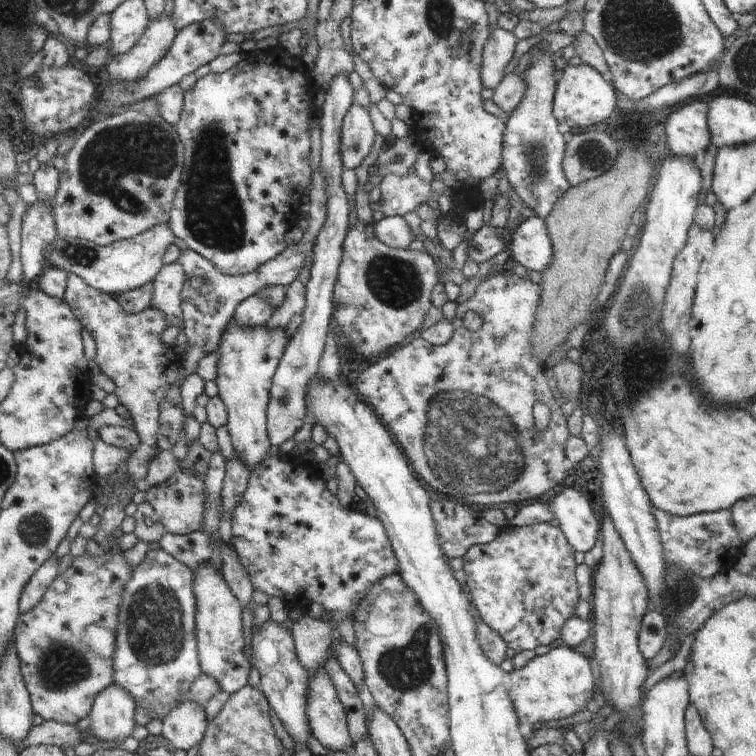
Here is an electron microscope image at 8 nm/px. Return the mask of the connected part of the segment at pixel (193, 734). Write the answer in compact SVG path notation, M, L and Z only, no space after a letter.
M187 698L163 720L162 736L175 748L189 750L201 744L209 728L205 706Z

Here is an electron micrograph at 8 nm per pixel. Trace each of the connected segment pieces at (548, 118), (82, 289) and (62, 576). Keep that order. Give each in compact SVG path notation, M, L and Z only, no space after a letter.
M535 46L529 52L530 65L521 74L528 84L528 90L525 91L523 102L510 115L507 128L504 130L504 160L501 169L505 171L521 202L529 205L536 215L543 219L571 185L563 171L563 128L552 113L555 78L551 54Z
M69 273L68 287L63 299L72 306L85 330L90 332L96 342L95 362L100 367L101 372L105 373L116 384L114 394L117 396L119 403L124 405L130 412L130 416L134 420L134 428L139 433L142 442L146 442L151 446L158 446L158 436L161 428L161 403L164 402L169 389L182 380L180 370L184 362L184 354L180 355L174 349L175 346L167 346L163 342L163 332L169 325L165 313L151 305L141 312L128 314L115 296L97 290L84 277L75 273Z
M109 549L104 555L99 555L98 557L85 551L80 557L73 558L67 569L63 569L59 573L59 576L52 582L52 586L45 593L44 599L32 611L21 613L20 622L16 626L14 645L20 656L22 672L24 673L25 682L28 685L28 691L32 697L34 711L45 721L57 721L72 725L81 722L83 718L87 718L92 713L96 698L116 682L114 676L114 660L116 658L118 616L120 615L120 604L124 598L126 584L132 579L134 568L135 566L131 565L131 562L125 558L123 551Z

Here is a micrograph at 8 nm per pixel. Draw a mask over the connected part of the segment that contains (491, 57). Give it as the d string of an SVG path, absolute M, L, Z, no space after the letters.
M493 28L492 35L484 46L482 77L484 86L495 90L505 78L505 68L515 56L518 38L512 31Z

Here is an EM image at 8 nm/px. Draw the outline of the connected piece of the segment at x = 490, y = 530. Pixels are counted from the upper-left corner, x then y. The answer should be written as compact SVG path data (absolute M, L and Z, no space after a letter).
M437 499L432 502L432 513L436 520L440 545L448 558L463 558L472 546L490 543L499 533L498 528L484 517L483 512L475 512L463 502L454 504L451 499Z

